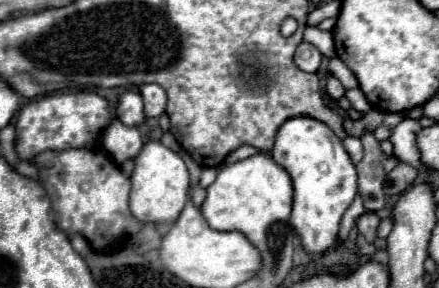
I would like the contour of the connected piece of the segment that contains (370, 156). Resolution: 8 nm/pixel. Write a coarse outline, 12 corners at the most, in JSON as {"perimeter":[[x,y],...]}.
{"perimeter":[[365,131],[357,189],[367,211],[385,207],[383,177],[397,165]]}

